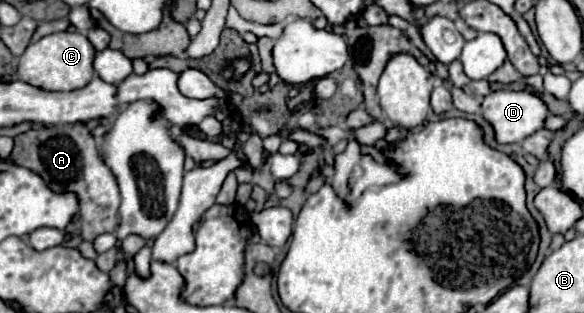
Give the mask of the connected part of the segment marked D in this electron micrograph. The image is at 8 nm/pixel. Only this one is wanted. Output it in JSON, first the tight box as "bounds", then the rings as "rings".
{"bounds":[482,88,548,144],"rings":[[[503,88],[484,96],[482,116],[486,122],[492,124],[498,144],[514,144],[514,142],[522,142],[526,136],[530,136],[542,128],[542,124],[548,116],[548,108],[536,94],[532,94],[530,91],[514,91]]]}

